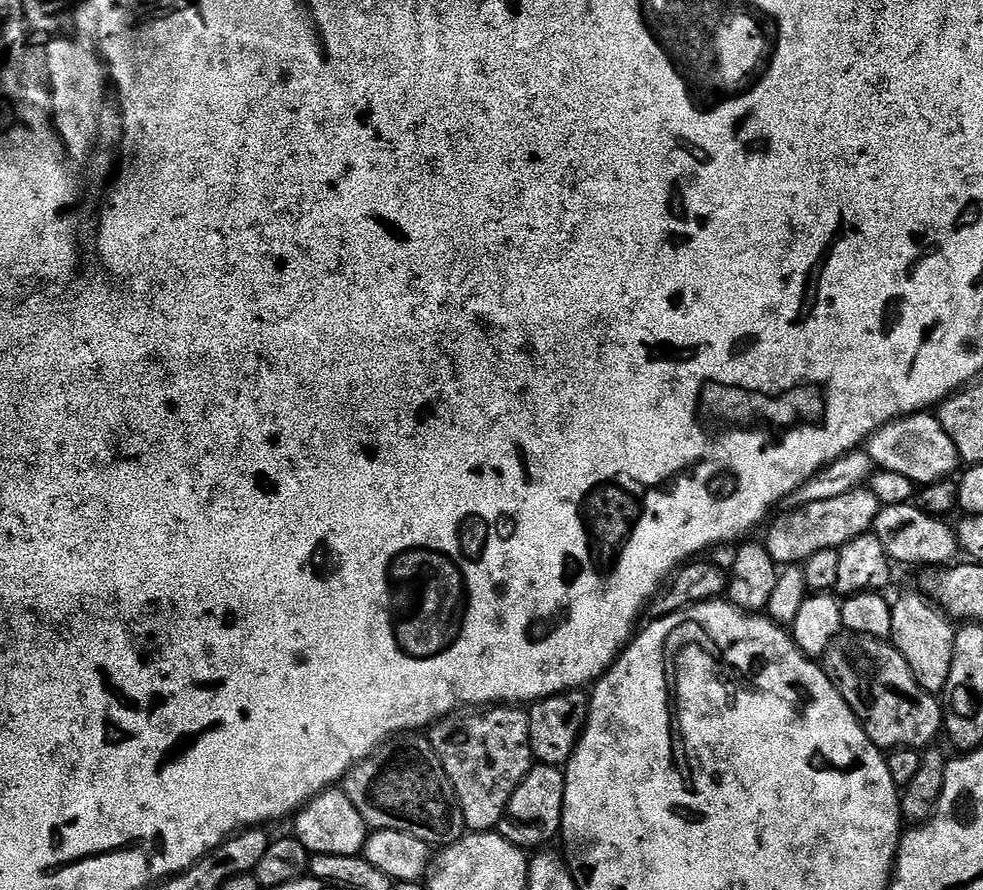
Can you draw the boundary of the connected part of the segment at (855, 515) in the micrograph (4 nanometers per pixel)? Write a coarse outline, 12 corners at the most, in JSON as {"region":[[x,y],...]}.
{"region":[[867,487],[781,511],[762,543],[777,566],[869,535]]}

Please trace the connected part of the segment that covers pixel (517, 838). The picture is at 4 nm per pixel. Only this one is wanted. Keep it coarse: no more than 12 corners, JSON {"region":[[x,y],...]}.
{"region":[[533,763],[502,814],[525,850],[560,836],[564,768]]}

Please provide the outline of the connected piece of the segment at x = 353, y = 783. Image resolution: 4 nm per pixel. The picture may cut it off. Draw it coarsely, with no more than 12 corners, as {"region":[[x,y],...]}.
{"region":[[427,735],[385,740],[342,781],[369,829],[466,834]]}

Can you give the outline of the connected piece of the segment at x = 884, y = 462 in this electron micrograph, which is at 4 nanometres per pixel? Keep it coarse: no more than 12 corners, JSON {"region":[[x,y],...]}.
{"region":[[935,415],[901,416],[868,437],[877,469],[917,486],[962,461]]}

